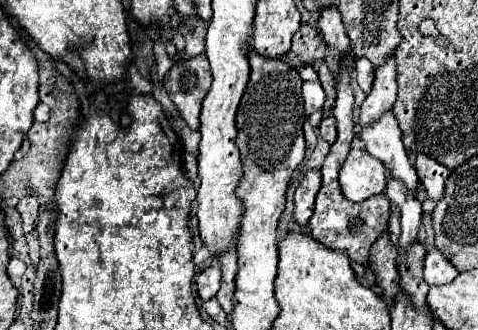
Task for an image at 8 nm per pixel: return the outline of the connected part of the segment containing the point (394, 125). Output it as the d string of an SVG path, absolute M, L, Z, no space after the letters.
M392 110L384 112L374 124L364 126L360 132L360 140L364 142L366 152L378 158L392 176L398 176L400 180L404 180L410 192L416 196L418 176L400 140L400 128Z

